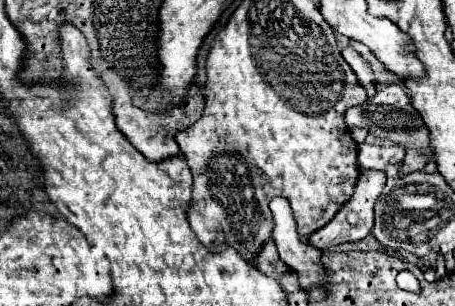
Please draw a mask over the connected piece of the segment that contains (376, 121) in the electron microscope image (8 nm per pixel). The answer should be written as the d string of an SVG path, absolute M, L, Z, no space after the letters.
M386 85L382 91L376 93L376 97L368 99L368 101L362 103L362 105L350 107L350 109L346 111L346 115L344 115L344 121L346 121L346 125L348 125L350 129L352 129L352 127L360 127L360 125L368 125L368 133L372 133L374 137L394 141L396 145L402 145L402 147L414 145L414 147L420 149L428 159L434 159L434 151L432 151L432 147L430 147L430 131L426 129L420 113L412 107L410 97L406 95L406 91L404 91L400 85Z

